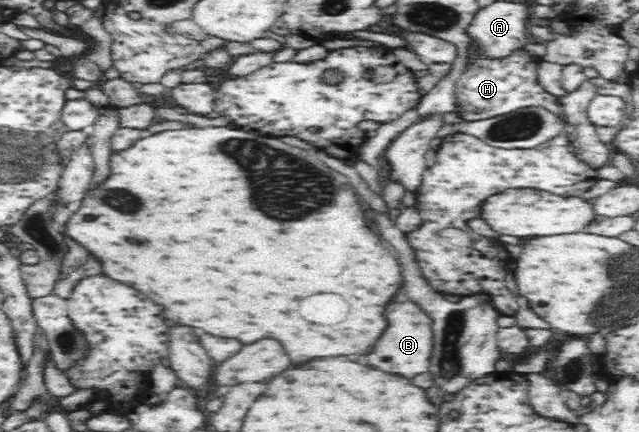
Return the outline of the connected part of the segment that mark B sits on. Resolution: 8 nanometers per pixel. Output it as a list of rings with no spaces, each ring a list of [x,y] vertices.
[[[403,303],[399,307],[393,307],[389,311],[389,331],[381,335],[381,343],[377,343],[375,353],[369,355],[369,365],[375,367],[377,371],[393,373],[405,379],[411,379],[415,375],[421,375],[429,367],[429,351],[432,348],[431,335],[429,335],[429,319],[413,307],[413,303]]]

